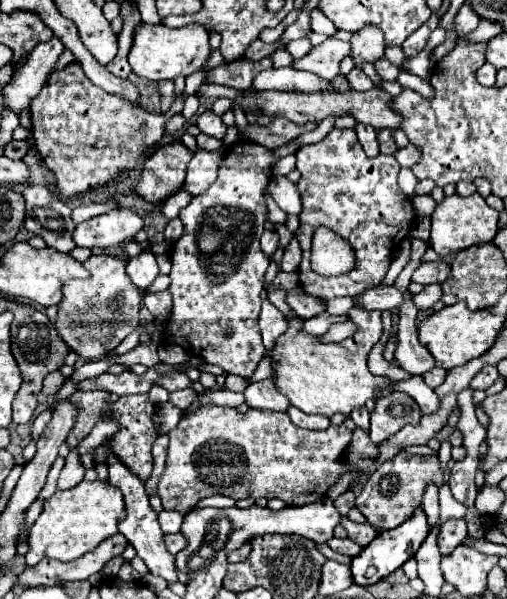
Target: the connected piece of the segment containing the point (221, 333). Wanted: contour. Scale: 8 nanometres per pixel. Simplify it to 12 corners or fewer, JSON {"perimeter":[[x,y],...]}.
{"perimeter":[[233,144],[181,210],[165,342],[249,378],[277,160]]}

